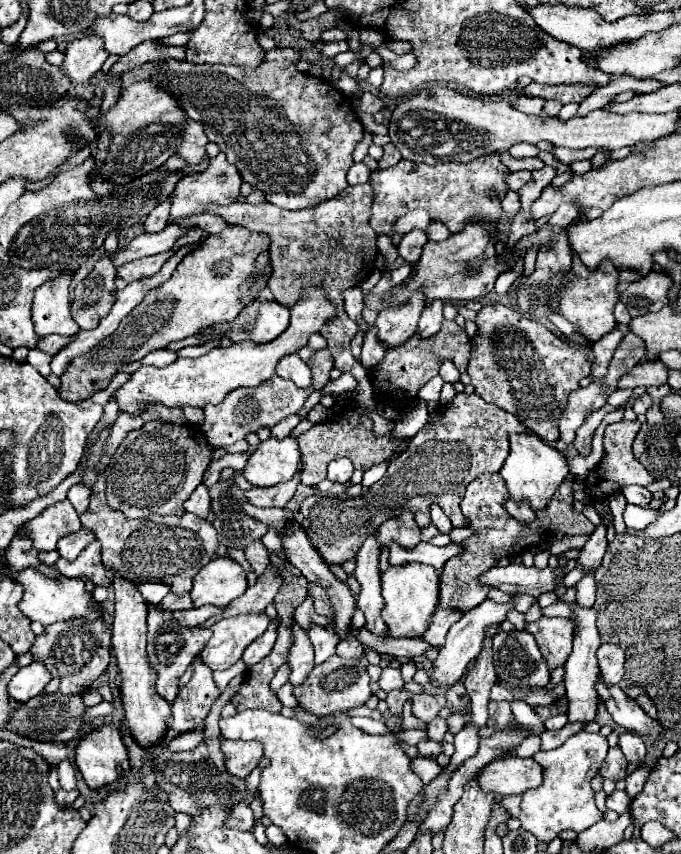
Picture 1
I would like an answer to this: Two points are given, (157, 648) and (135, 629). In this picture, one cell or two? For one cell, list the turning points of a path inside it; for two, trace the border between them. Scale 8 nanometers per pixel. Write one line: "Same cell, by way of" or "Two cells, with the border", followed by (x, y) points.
Two cells, with the border (147, 603), (147, 653), (150, 664), (152, 664), (157, 672), (156, 692), (171, 703)

